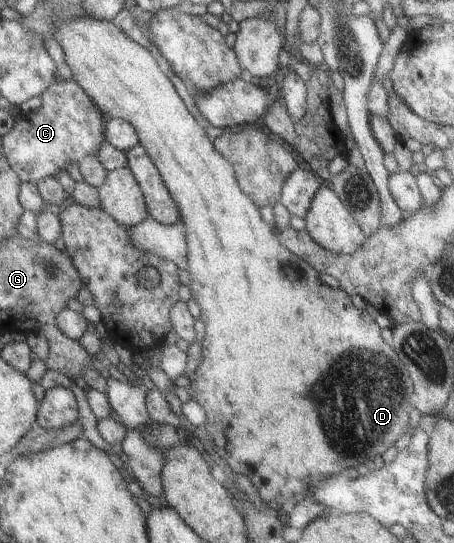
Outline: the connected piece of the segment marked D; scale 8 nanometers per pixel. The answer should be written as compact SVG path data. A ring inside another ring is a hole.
M74 16L68 20L56 22L54 38L64 52L64 60L70 66L73 81L91 98L91 101L102 112L105 119L120 118L130 123L136 130L139 144L146 150L154 166L158 168L162 182L166 184L172 200L178 204L178 212L182 216L184 232L186 232L186 246L188 246L188 272L190 274L190 290L193 300L201 308L201 319L205 324L205 334L202 341L202 361L198 364L197 370L193 372L192 384L187 386L190 398L200 404L205 411L206 421L201 427L205 428L214 440L217 454L226 460L226 464L232 468L234 474L244 474L258 490L263 502L269 509L279 515L285 515L282 508L289 498L295 496L296 502L310 499L308 488L316 480L322 480L326 476L338 476L347 474L349 468L356 468L360 464L367 464L374 460L377 455L382 455L388 448L395 446L394 443L402 434L411 431L409 413L414 410L413 394L414 382L408 376L408 370L402 364L401 357L396 354L393 347L380 336L380 327L368 313L358 310L352 303L351 296L348 296L340 288L324 284L320 280L320 273L296 256L293 252L286 250L278 242L274 227L270 226L262 217L260 210L249 196L242 192L238 186L235 172L229 160L226 160L219 152L216 152L212 140L206 131L194 119L188 111L186 104L176 91L174 84L161 70L156 58L144 46L129 38L118 26L110 20L94 20L88 16ZM306 296L318 296L324 300L324 316L310 316L310 302Z

